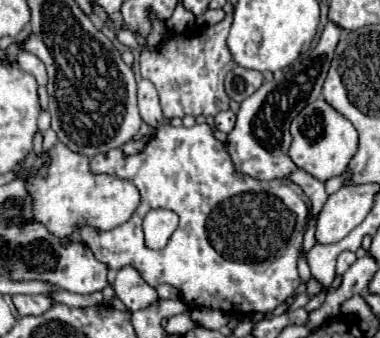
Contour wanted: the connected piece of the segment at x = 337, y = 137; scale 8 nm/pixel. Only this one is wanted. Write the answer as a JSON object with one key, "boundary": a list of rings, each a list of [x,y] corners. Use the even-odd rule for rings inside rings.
{"boundary":[[[322,97],[308,103],[290,123],[292,143],[288,147],[288,157],[294,165],[314,179],[326,183],[330,177],[342,175],[348,169],[350,159],[358,151],[358,131],[354,125],[340,115],[332,105],[328,105]]]}

